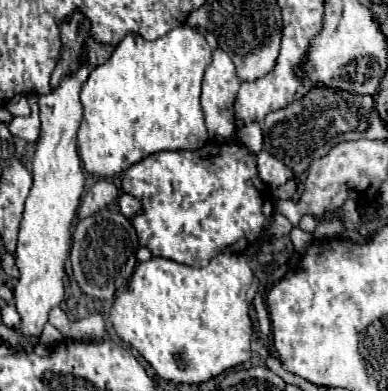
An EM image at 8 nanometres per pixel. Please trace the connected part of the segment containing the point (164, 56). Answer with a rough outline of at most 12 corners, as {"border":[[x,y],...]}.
{"border":[[126,35],[82,85],[78,155],[114,177],[198,149],[212,49]]}

